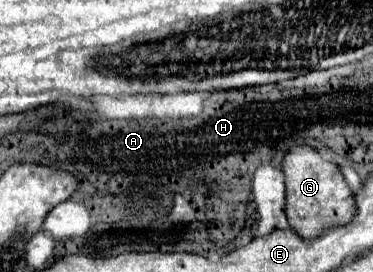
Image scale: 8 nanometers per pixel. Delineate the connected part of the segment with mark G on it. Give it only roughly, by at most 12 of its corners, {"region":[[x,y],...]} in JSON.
{"region":[[309,146],[283,160],[289,226],[305,240],[353,220],[337,164]]}

